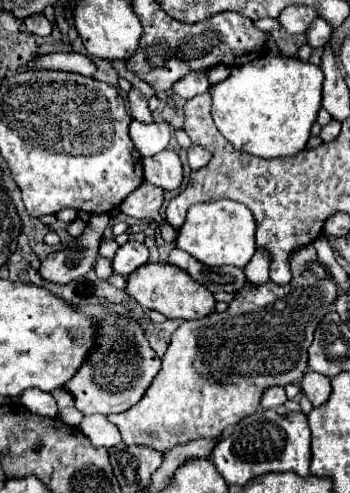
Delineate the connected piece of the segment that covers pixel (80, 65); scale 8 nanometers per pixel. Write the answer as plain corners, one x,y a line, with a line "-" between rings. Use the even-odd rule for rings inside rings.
56,52
48,56
38,56
34,62
28,64
28,68
64,70
64,72
74,72
80,76
92,76
96,72
96,66
92,64
92,60
76,52

